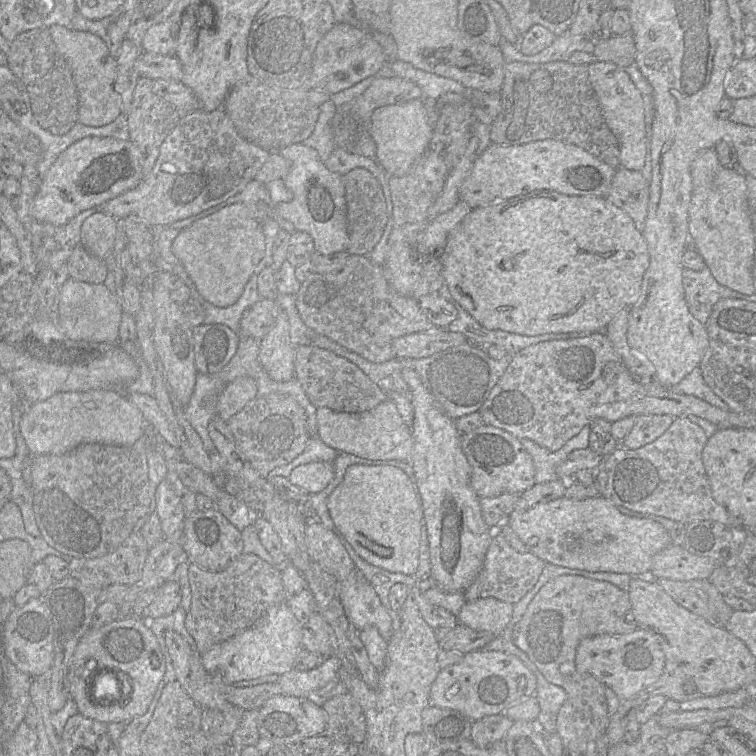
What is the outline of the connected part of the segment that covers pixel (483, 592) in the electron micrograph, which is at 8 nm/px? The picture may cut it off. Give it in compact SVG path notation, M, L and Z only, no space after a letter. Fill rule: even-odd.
M494 532L483 567L477 577L463 590L466 603L493 597L515 604L537 583L546 562L531 552L519 553L497 532Z

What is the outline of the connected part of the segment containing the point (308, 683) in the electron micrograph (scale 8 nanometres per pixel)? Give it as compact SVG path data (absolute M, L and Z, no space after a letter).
M330 656L314 669L292 669L279 676L276 682L279 695L305 698L323 707L331 698L348 693L339 676L342 666L337 656Z

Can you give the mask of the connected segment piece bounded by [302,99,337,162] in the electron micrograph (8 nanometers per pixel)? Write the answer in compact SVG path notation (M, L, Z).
M331 99L319 107L320 112L312 134L302 143L315 149L323 162L325 162L335 149L331 121L337 106Z

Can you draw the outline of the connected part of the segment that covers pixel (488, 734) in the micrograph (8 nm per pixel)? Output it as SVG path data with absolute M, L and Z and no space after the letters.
M504 714L484 717L472 723L470 740L481 749L503 740L514 721Z

